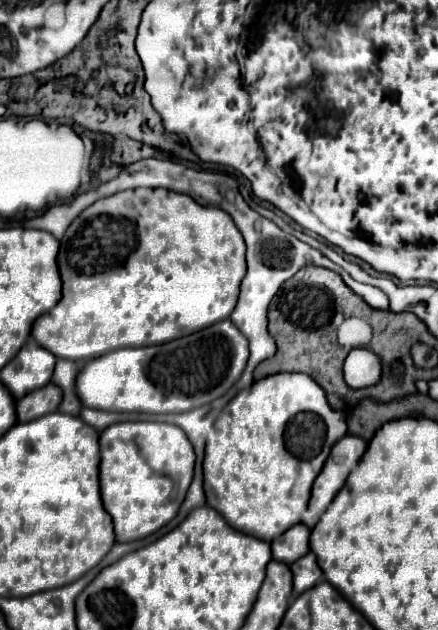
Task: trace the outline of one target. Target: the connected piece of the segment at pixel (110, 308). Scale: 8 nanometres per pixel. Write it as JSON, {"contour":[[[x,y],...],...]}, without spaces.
{"contour":[[[136,188],[136,190],[124,190],[114,196],[102,198],[98,202],[94,202],[92,206],[88,206],[70,224],[68,232],[64,234],[64,238],[60,242],[60,254],[58,254],[58,268],[60,268],[62,290],[64,290],[62,300],[48,314],[44,314],[44,316],[40,316],[40,320],[36,320],[36,324],[32,326],[32,336],[38,340],[38,344],[42,348],[52,350],[56,358],[66,358],[66,360],[74,360],[74,362],[90,360],[90,358],[108,354],[116,348],[140,348],[140,346],[164,344],[168,340],[188,336],[192,332],[198,332],[200,328],[208,328],[208,324],[216,324],[216,320],[230,318],[230,314],[238,302],[240,282],[246,274],[246,258],[242,254],[246,254],[246,244],[244,244],[244,238],[242,238],[240,230],[236,228],[234,220],[224,210],[214,208],[214,206],[200,206],[186,194],[178,194],[178,192],[164,190],[164,188],[154,188],[154,190]]]}

